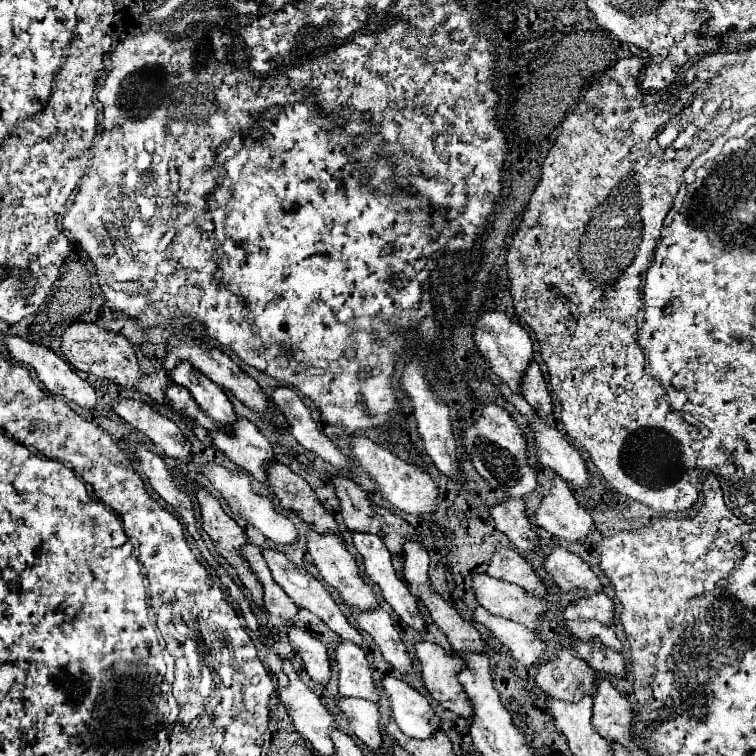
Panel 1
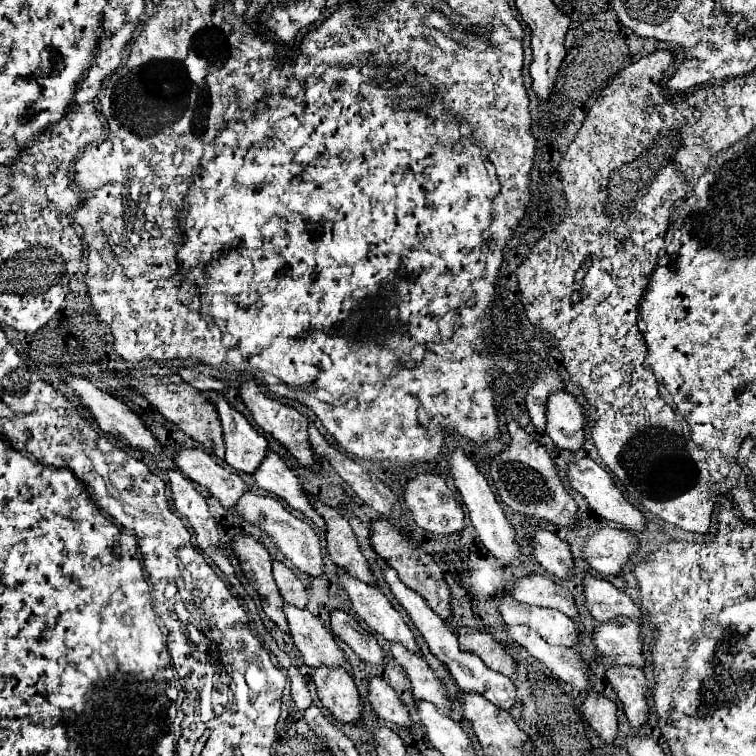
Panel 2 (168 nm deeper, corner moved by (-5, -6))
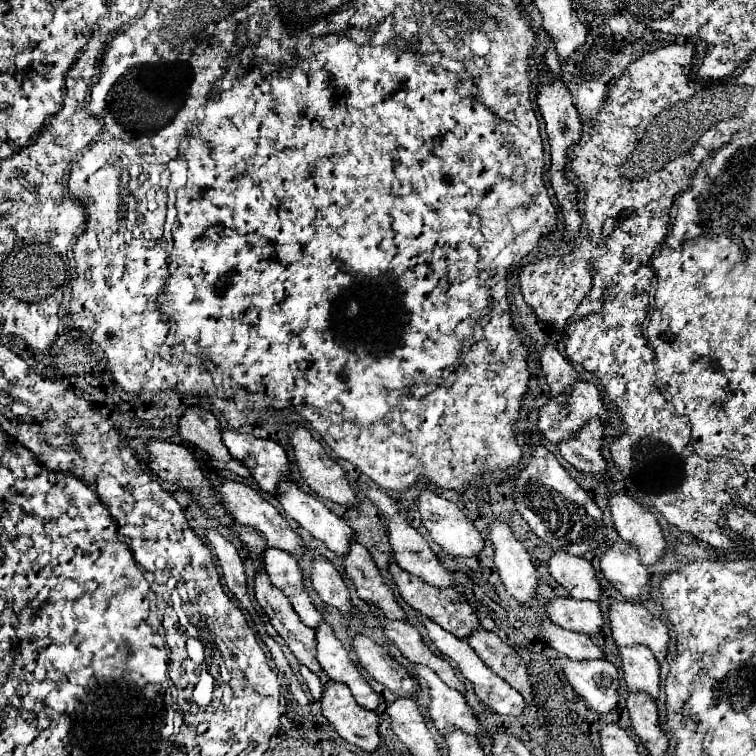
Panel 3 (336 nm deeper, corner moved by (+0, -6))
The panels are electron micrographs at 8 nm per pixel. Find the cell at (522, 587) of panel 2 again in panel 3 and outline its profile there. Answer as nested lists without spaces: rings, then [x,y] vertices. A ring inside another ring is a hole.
[[[560,597],[546,605],[546,613],[556,625],[568,631],[596,635],[602,633],[604,629],[602,611],[596,601],[578,601],[572,597]]]

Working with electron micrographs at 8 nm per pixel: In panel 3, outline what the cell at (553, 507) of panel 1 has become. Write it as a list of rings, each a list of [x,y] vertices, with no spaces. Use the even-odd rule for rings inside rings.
[[[618,541],[600,559],[602,575],[622,593],[626,601],[646,601],[650,593],[648,569],[638,561],[638,551],[626,543]]]

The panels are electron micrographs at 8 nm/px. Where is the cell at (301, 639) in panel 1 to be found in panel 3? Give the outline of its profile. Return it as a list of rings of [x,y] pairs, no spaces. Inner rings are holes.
[[[330,681],[324,687],[322,715],[344,741],[356,745],[358,749],[372,753],[380,747],[378,715],[374,711],[358,707],[344,683]]]

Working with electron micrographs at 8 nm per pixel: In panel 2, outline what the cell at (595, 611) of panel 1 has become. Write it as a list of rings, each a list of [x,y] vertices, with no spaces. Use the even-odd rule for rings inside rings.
[[[617,617],[607,623],[599,623],[591,631],[591,639],[603,655],[617,657],[615,665],[643,667],[641,633],[637,623],[633,623],[631,619]]]

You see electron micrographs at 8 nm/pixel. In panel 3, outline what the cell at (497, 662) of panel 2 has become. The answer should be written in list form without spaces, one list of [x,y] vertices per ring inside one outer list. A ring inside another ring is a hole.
[[[486,629],[472,633],[468,637],[468,645],[496,675],[500,675],[506,683],[520,691],[528,703],[532,703],[534,693],[526,675],[526,663],[512,647],[508,647],[496,633],[490,633]]]

